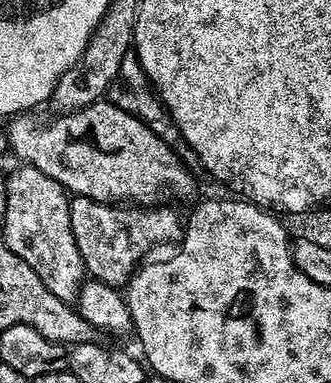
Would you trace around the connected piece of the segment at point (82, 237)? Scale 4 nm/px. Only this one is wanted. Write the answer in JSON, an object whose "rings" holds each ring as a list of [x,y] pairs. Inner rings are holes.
{"rings":[[[73,196],[69,201],[71,230],[75,234],[86,273],[107,286],[124,289],[152,248],[168,240],[177,242],[182,239],[182,217],[180,220],[175,209],[165,207],[173,206],[118,206],[101,204],[85,196]]]}

